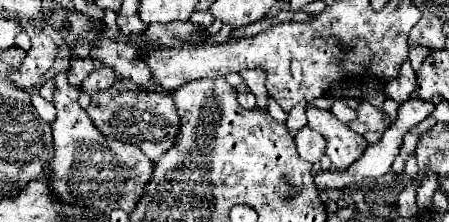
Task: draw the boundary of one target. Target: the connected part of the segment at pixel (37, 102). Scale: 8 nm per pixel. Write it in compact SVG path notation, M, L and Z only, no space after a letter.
M32 92L30 98L32 98L32 106L40 114L40 118L46 120L46 122L52 122L54 120L54 104L48 102L48 100L44 100L38 92Z

